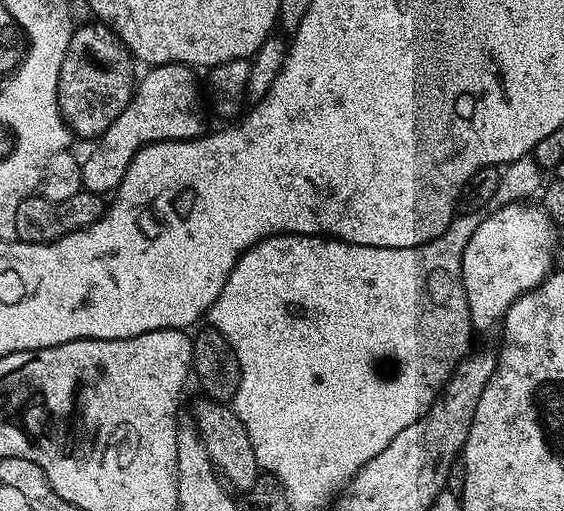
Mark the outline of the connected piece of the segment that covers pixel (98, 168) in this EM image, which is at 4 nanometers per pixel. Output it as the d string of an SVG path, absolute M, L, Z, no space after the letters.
M158 64L146 72L134 87L131 102L127 102L123 114L119 114L104 134L97 137L93 147L98 148L91 149L89 157L81 160L81 187L84 191L112 194L123 182L131 158L135 158L143 146L164 140L193 140L206 131L205 120L201 117L203 88L190 65Z

